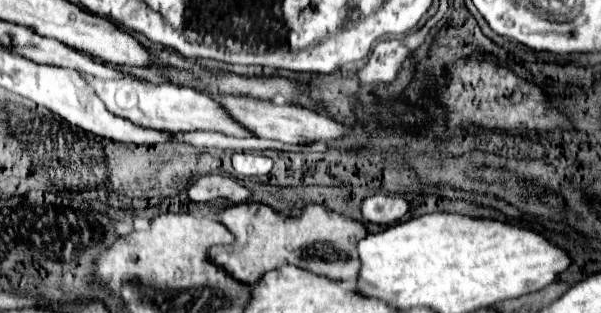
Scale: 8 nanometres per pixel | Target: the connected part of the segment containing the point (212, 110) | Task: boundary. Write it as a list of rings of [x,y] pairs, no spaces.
[[[82,75],[82,79],[94,89],[94,93],[104,101],[106,109],[112,115],[124,117],[132,121],[138,127],[148,129],[166,129],[166,131],[196,131],[196,129],[212,129],[222,131],[226,135],[236,137],[250,137],[250,133],[244,127],[238,127],[234,119],[228,119],[226,111],[218,107],[216,103],[210,103],[210,99],[202,99],[192,89],[174,87],[174,85],[142,85],[134,79],[98,79],[92,75]]]

